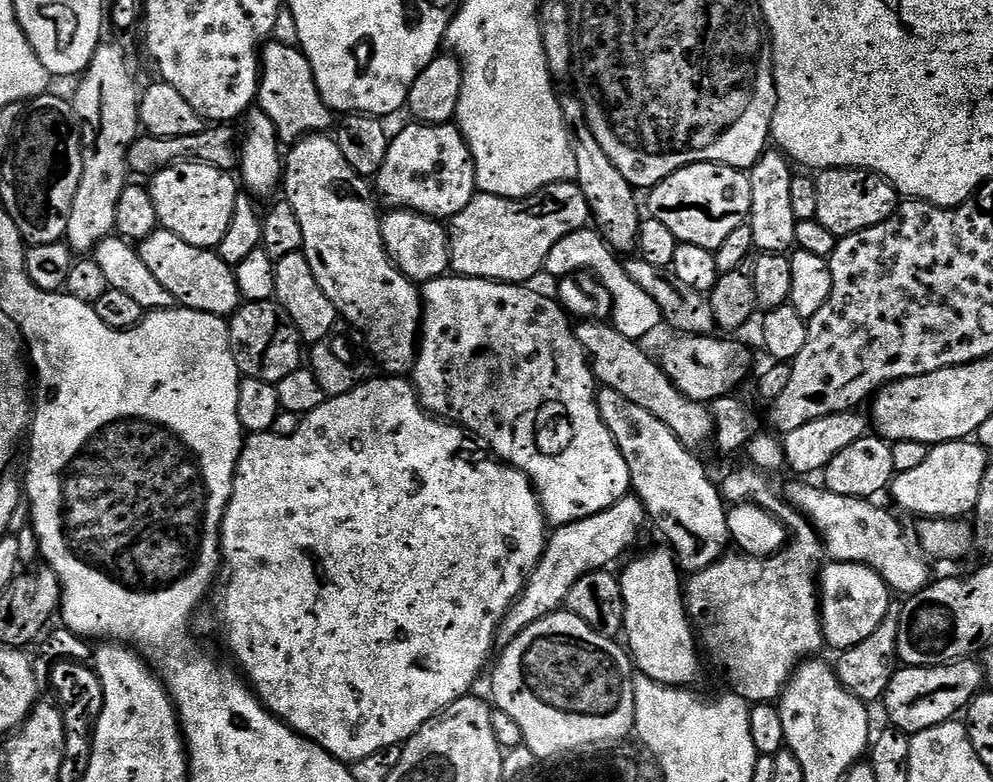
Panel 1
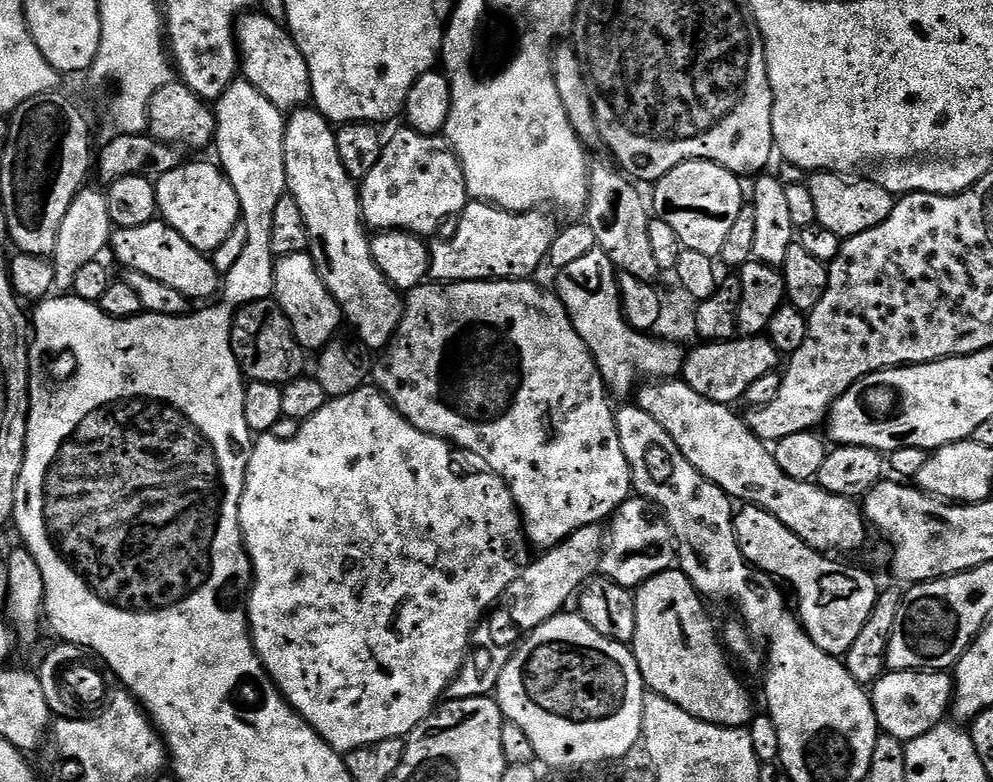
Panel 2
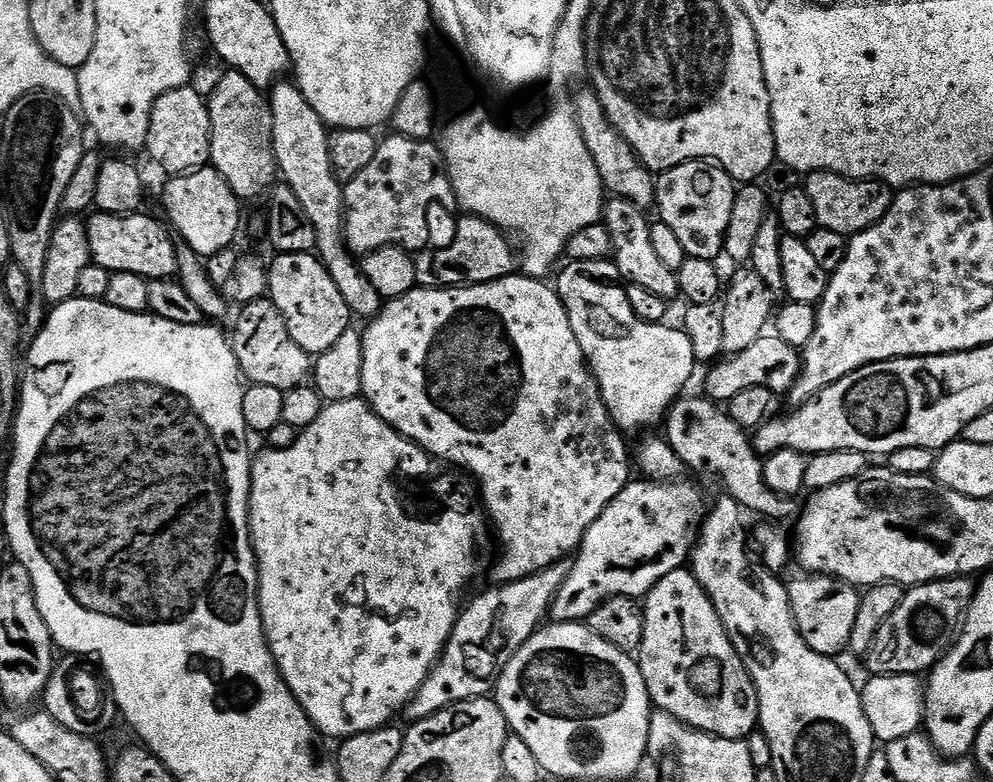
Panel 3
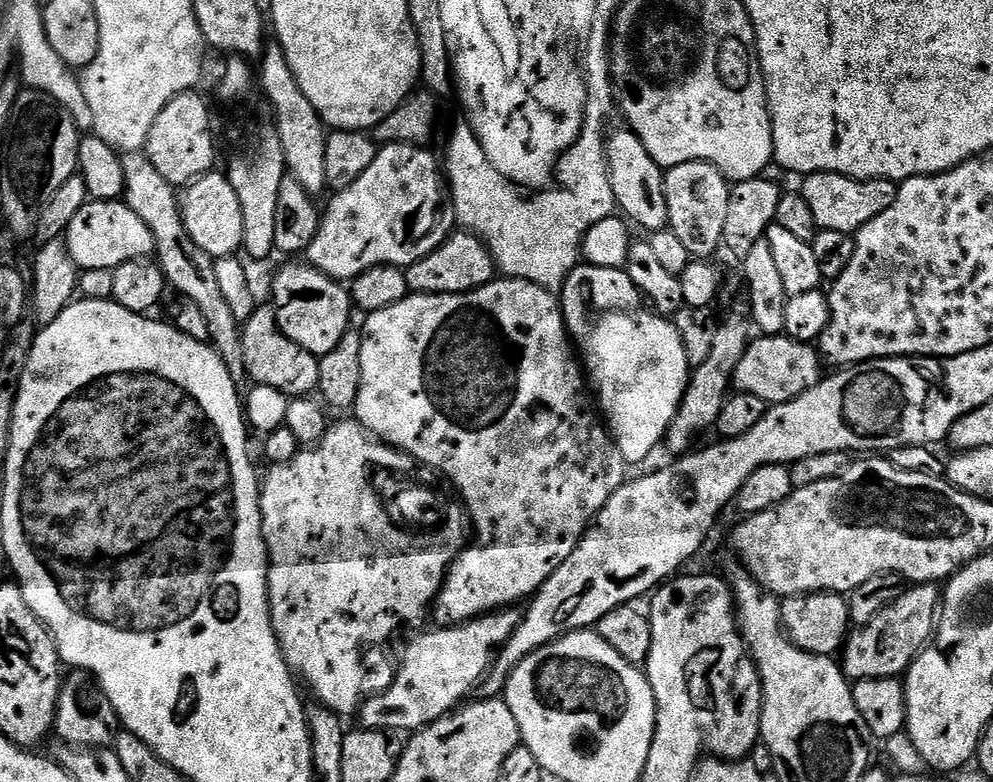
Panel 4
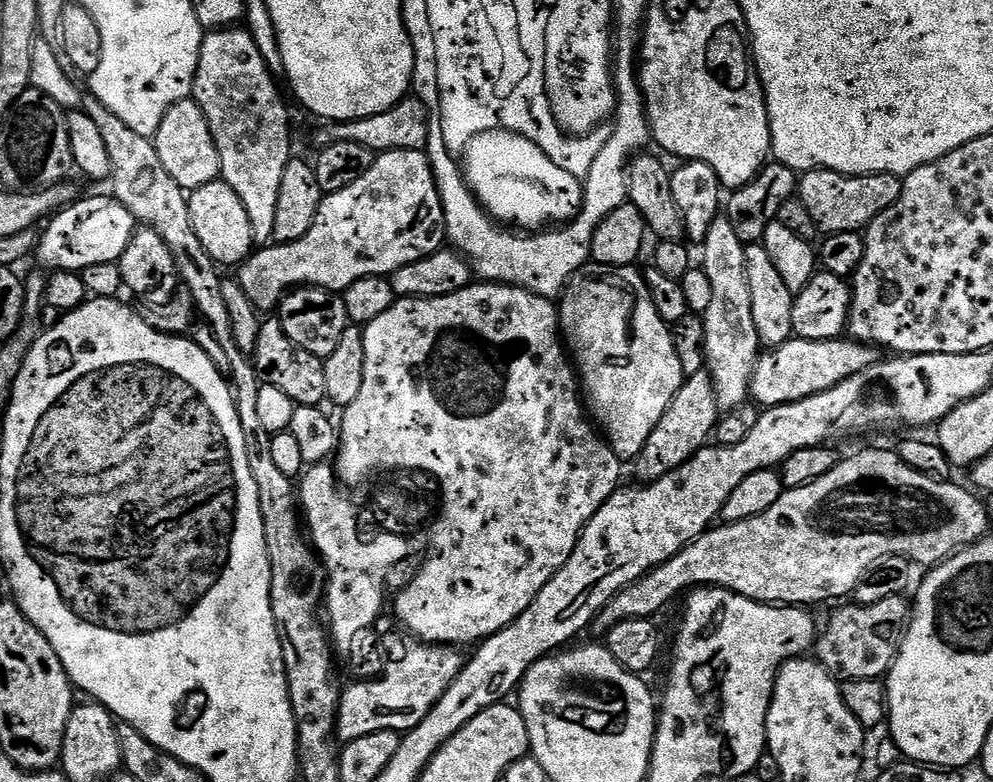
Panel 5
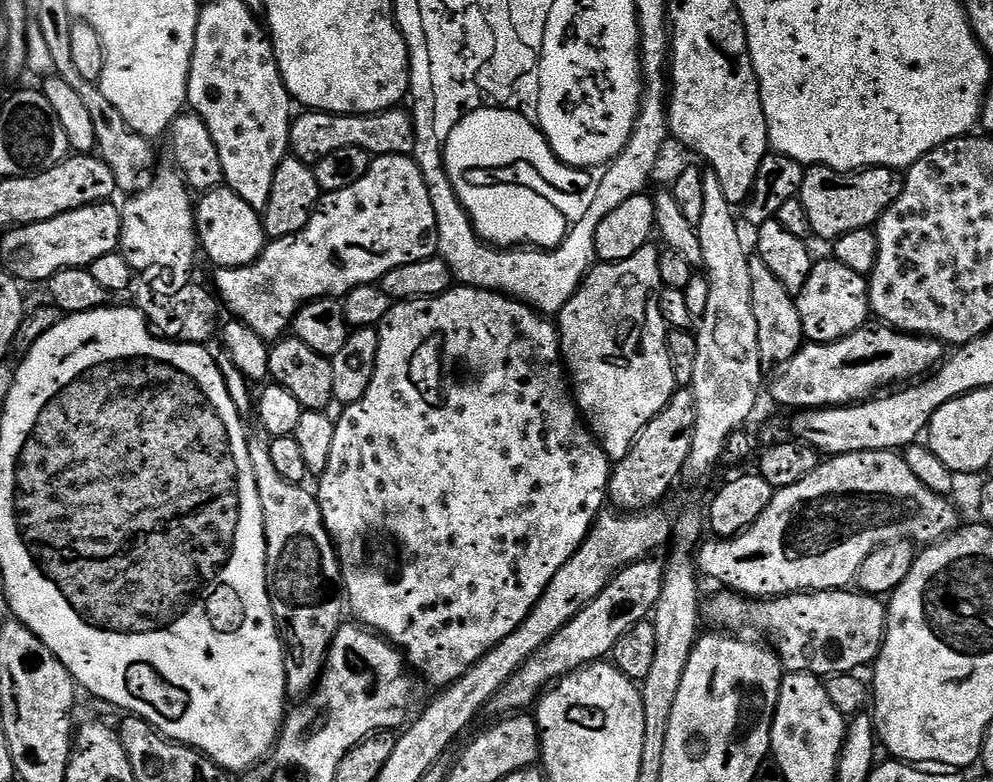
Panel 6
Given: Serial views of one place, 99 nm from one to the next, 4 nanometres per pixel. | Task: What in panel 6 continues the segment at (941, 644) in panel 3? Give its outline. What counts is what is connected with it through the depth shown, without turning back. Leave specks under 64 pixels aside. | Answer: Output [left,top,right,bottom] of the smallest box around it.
[702,590,888,678]

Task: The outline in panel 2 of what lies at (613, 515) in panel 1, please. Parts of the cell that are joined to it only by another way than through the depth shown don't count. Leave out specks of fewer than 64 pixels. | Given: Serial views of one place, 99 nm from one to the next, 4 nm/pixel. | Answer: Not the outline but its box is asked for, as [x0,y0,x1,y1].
[446,524,605,700]

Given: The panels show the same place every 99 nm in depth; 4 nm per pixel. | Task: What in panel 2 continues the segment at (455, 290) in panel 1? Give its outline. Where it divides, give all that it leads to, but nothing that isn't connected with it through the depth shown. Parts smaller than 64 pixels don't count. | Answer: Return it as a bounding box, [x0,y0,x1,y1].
[374,279,633,550]

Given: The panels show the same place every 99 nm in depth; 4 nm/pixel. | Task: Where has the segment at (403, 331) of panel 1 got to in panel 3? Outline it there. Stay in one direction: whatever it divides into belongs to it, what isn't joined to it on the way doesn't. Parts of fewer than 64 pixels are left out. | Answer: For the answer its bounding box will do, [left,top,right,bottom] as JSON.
[270,82,382,317]

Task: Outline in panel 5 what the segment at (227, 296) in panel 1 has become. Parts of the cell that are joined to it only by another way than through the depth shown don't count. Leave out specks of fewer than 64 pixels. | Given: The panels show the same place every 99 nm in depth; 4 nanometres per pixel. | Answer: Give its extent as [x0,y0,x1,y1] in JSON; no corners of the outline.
[35,194,138,273]

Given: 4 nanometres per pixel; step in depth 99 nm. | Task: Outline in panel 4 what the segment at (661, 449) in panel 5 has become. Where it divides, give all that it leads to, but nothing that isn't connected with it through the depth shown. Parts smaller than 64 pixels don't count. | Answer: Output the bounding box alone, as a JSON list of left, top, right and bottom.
[666,319,750,454]

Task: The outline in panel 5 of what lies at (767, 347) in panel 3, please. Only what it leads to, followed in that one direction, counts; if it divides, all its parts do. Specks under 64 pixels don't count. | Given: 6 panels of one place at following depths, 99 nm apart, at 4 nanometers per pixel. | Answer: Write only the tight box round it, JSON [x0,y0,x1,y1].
[750,338,881,410]

